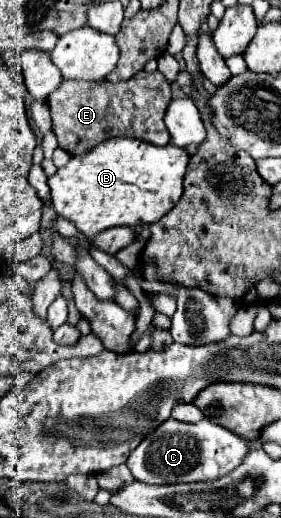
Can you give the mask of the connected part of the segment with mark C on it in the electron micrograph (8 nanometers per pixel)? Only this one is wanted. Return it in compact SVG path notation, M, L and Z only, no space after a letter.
M168 419L156 431L152 431L148 437L142 439L142 443L130 453L126 465L132 471L134 479L146 485L212 481L228 475L228 471L234 471L248 451L250 451L250 443L246 439L240 439L238 435L232 435L232 431L224 431L222 427L216 427L216 423L208 423L208 419L202 419L200 423L180 423L176 419Z

